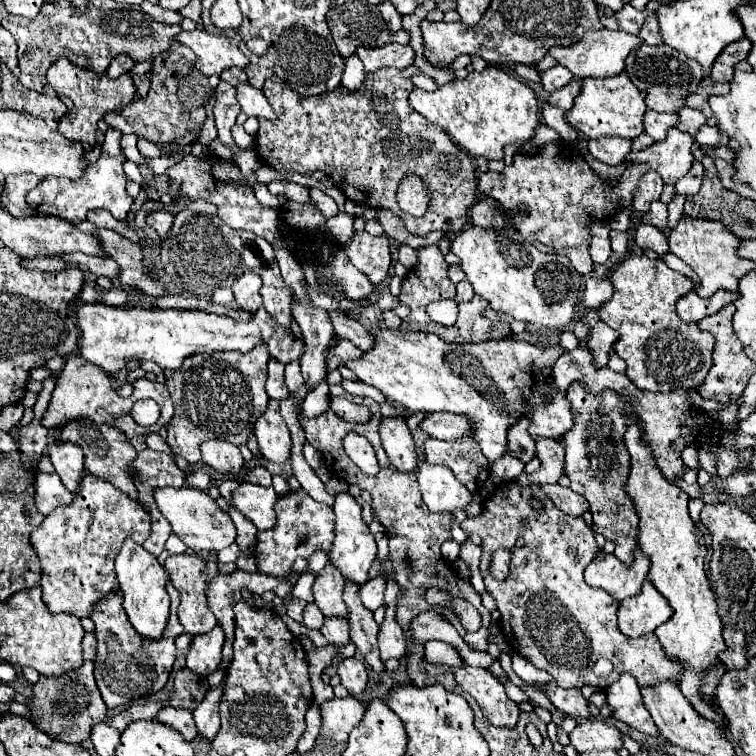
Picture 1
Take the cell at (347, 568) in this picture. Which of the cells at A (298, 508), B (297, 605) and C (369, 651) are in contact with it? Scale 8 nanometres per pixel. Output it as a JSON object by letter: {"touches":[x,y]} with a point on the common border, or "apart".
{"A":{"touches":[332,531]},"B":"apart","C":{"touches":[352,584]}}

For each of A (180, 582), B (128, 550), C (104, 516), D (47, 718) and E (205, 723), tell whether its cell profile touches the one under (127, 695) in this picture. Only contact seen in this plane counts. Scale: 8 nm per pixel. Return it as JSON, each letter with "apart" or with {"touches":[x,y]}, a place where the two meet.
{"A":{"touches":[181,624]},"B":{"touches":[131,623]},"C":{"touches":[99,600]},"D":{"touches":[98,688]},"E":"apart"}

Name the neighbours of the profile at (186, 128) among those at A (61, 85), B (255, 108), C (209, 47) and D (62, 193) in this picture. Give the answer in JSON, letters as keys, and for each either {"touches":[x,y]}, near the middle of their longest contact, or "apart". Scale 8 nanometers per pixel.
{"A":{"touches":[120,109]},"B":"apart","C":{"touches":[195,56]},"D":{"touches":[117,130]}}

